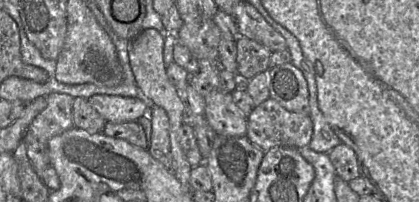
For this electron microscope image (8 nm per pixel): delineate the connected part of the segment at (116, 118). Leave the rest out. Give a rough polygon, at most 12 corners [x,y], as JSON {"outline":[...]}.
{"outline":[[96,94],[87,99],[107,122],[138,121],[143,97]]}

